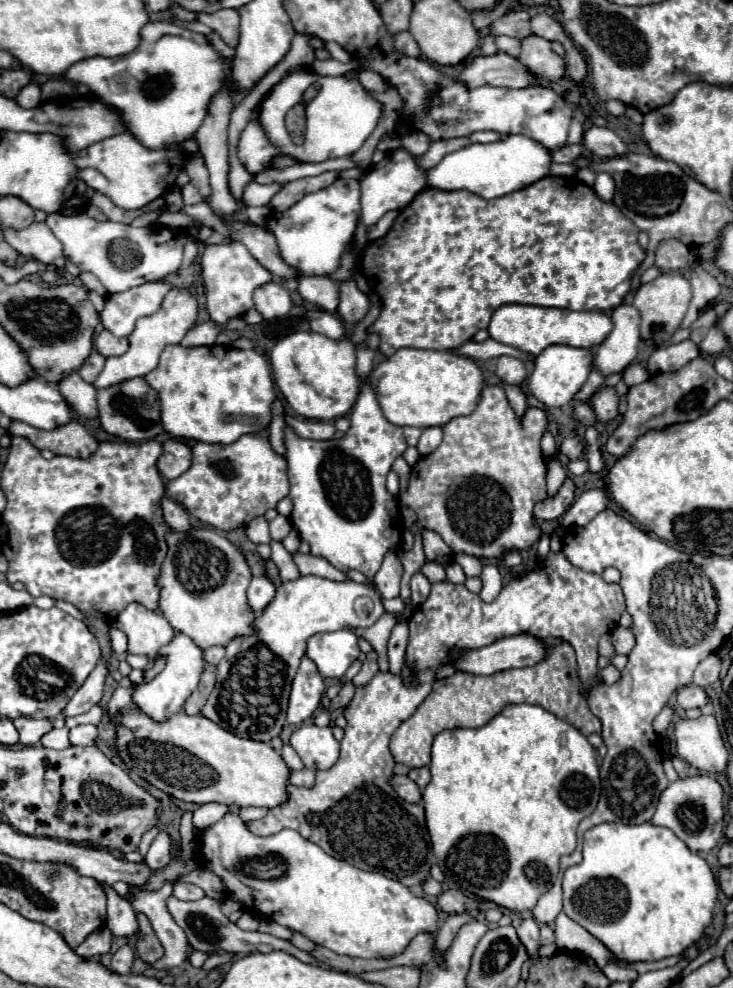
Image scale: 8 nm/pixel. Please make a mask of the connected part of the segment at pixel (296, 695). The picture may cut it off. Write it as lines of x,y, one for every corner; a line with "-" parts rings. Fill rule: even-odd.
304,656
300,670
292,682
290,704
288,704
288,722
294,726
300,726
306,718
310,718
316,712
316,708
320,706
324,690
326,686
324,686
322,676
316,670
316,664

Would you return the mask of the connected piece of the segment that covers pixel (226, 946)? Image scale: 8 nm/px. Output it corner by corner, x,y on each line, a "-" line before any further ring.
170,896
166,900
166,906
174,918
174,922
186,932
186,938
188,938
188,944
192,946
192,950
200,950
204,954
216,954
218,950
224,950
224,952
232,952
232,954
250,954
250,952
274,952
274,950
284,950
292,956
296,956
298,960
302,962
310,962
310,964
318,964
308,952
302,952
302,950
296,950
288,940
282,940
282,938
276,938
276,936
270,936
270,934
262,934
262,932
246,932
246,930
240,930
234,922
230,922
222,910
220,910
220,904
218,900
214,898
200,898
200,900
194,900
194,902
184,902
184,900
178,900
174,896

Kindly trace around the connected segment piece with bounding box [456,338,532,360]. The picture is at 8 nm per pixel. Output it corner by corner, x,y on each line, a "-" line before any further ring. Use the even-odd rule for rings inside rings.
488,338
488,340
484,340
484,342
468,340
468,342
464,342
460,348
456,348
456,352
462,354
462,356
470,356
470,358
474,358
474,360
498,358
498,356
502,356
502,354
508,354
508,356
514,356
514,358
520,358
520,360
524,360
524,358
530,358
530,360
532,360
530,354
522,354
520,350
516,350
516,348
512,348
512,346
506,346
506,344
500,344
500,342
492,340
492,338

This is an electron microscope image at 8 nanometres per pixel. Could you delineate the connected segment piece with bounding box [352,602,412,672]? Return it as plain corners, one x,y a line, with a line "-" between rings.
406,602
406,606
404,606
402,612
396,612
396,614
384,612
384,614
376,620
376,624
370,626
370,628
352,628
358,638
368,640
370,646
376,650
376,654
378,654
378,664
380,664
380,670
382,670
382,672
386,672
386,670
389,669
387,643
388,638
390,638
390,632
392,632
392,628
394,628
400,620
408,620
410,610
412,610
412,604

